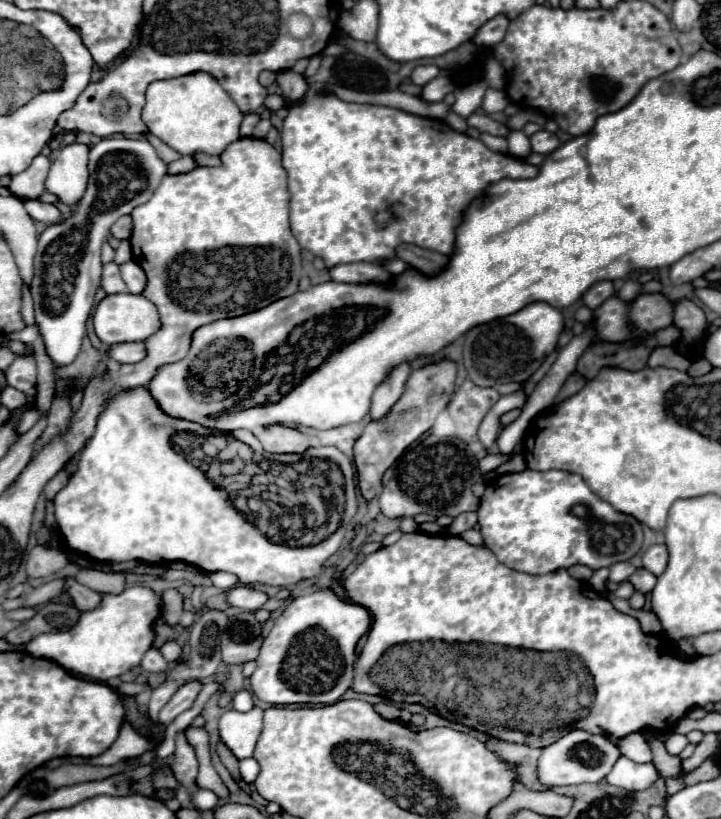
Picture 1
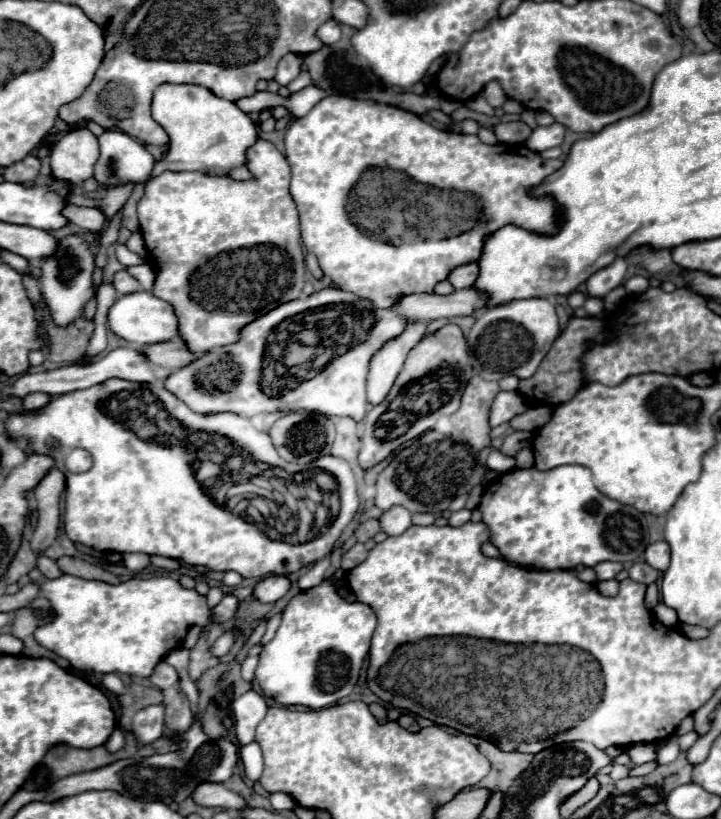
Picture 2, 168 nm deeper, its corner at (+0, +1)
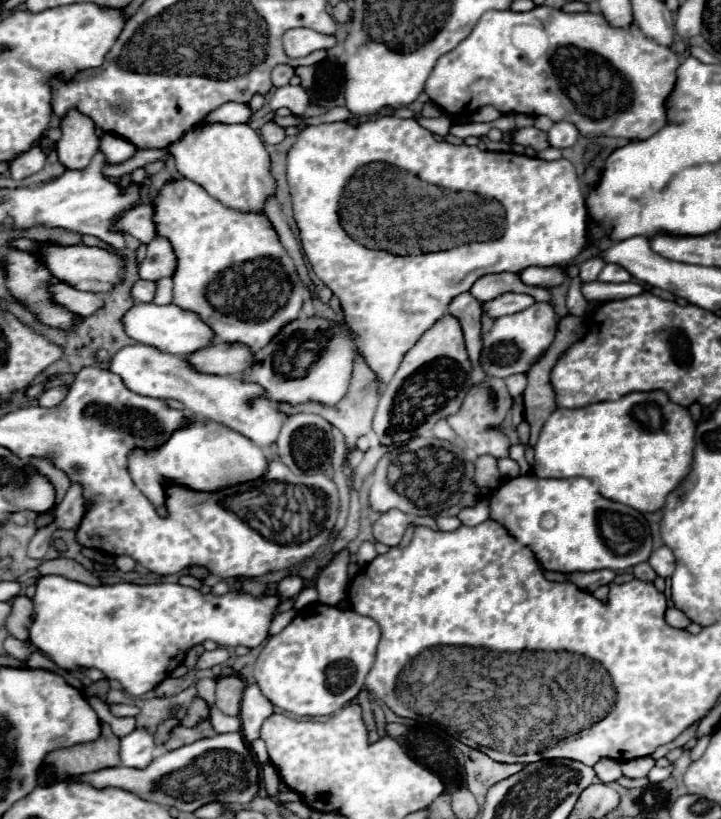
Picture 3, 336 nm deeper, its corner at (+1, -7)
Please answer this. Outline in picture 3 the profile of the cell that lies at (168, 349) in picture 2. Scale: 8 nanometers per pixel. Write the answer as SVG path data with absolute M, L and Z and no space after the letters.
M212 343L206 345L206 349L198 349L198 353L190 353L186 357L190 357L190 365L198 365L202 373L218 375L242 373L252 363L252 351L246 345L238 343Z

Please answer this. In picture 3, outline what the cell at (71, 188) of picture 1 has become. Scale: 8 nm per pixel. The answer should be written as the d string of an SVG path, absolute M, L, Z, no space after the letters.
M70 111L62 119L62 137L56 143L58 161L66 169L86 169L94 153L98 153L98 135L90 117Z

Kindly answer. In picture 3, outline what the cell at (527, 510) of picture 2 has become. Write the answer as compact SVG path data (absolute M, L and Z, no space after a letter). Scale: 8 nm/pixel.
M532 473L520 475L514 479L506 479L498 487L498 491L490 495L488 503L490 503L490 519L504 525L516 541L530 547L536 561L546 571L560 571L560 573L596 571L596 569L624 571L628 567L648 561L652 553L652 535L644 515L628 505L604 499L598 493L598 483L586 477L540 479Z

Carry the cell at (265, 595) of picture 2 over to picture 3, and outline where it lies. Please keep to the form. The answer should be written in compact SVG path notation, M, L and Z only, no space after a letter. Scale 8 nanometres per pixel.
M290 575L290 577L284 577L280 583L278 583L278 589L276 589L276 595L280 599L286 599L286 597L296 597L298 593L302 591L302 579L298 575Z

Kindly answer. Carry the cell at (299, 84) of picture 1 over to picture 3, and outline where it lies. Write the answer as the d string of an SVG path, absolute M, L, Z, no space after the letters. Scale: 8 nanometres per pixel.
M276 65L272 69L272 83L274 83L274 87L288 85L292 77L294 77L294 67L290 67L290 65Z

